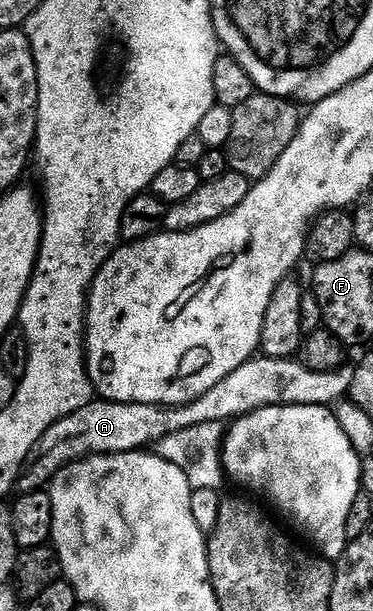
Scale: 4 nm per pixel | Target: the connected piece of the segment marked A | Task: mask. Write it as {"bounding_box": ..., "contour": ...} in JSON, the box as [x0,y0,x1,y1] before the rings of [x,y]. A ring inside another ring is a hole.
{"bounding_box":[21,355,355,490],"contour":[[[258,355],[236,367],[232,375],[220,379],[220,383],[212,387],[212,391],[200,395],[200,399],[187,405],[141,405],[93,399],[66,418],[60,418],[47,430],[37,448],[37,452],[46,457],[46,461],[42,461],[42,469],[34,469],[34,473],[29,473],[30,477],[24,473],[21,475],[26,479],[26,485],[36,485],[41,490],[38,481],[42,481],[42,473],[50,469],[53,478],[57,478],[61,471],[58,465],[66,468],[70,464],[66,459],[70,457],[70,449],[74,449],[75,461],[94,456],[90,449],[104,449],[107,453],[137,453],[147,447],[157,446],[168,435],[176,435],[178,431],[184,431],[188,427],[217,421],[226,423],[269,405],[330,407],[335,404],[333,401],[349,394],[354,371],[355,366],[349,363],[328,371],[312,371],[298,359]]]}

